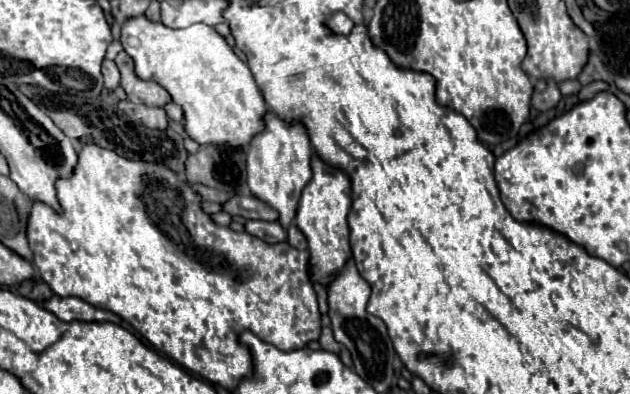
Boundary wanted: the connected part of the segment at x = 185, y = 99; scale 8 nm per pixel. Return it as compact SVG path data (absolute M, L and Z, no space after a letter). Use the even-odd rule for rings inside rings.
M148 16L128 18L120 28L120 44L124 52L134 60L134 72L142 80L154 80L168 90L172 102L184 108L184 128L186 134L198 144L220 142L230 146L248 146L254 134L258 134L262 124L262 114L266 112L266 102L258 90L250 68L234 54L226 40L208 24L192 24L188 28L168 28L160 20L150 20Z

